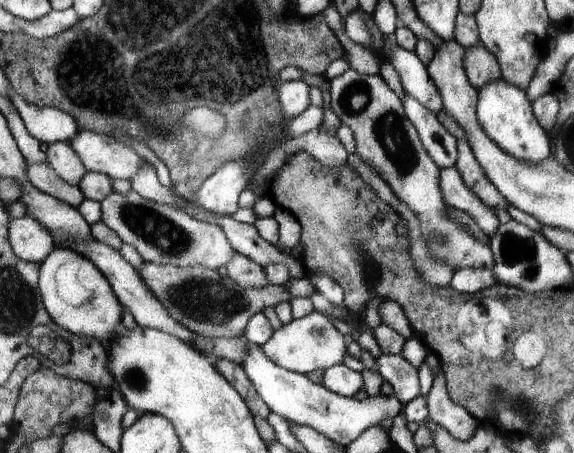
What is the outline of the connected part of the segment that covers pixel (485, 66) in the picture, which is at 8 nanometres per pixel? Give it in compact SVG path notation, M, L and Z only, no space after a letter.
M482 43L465 49L465 70L470 78L471 84L478 90L486 88L488 84L495 83L502 78L499 61Z

